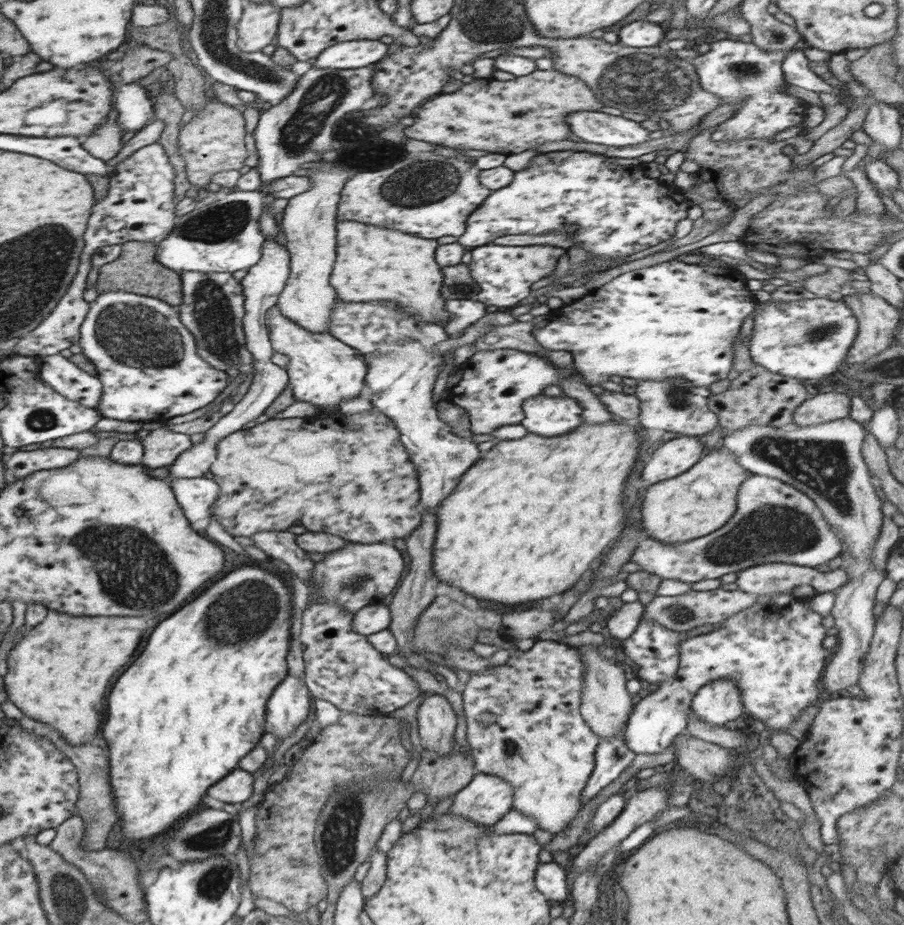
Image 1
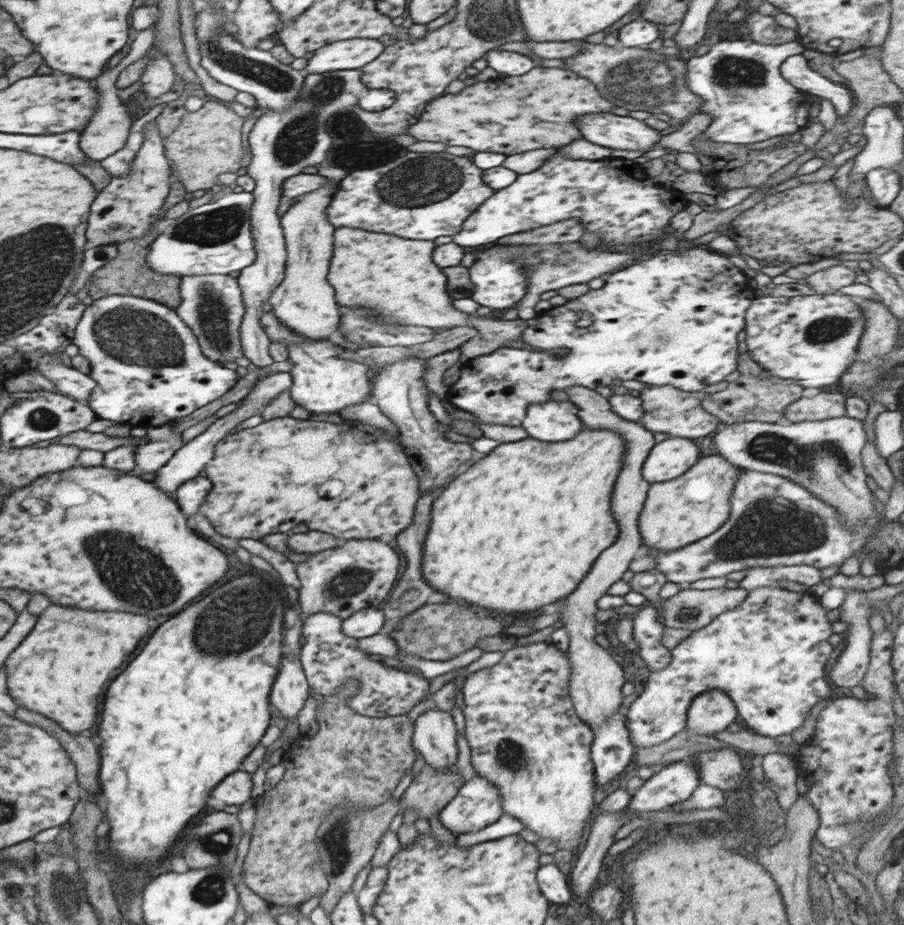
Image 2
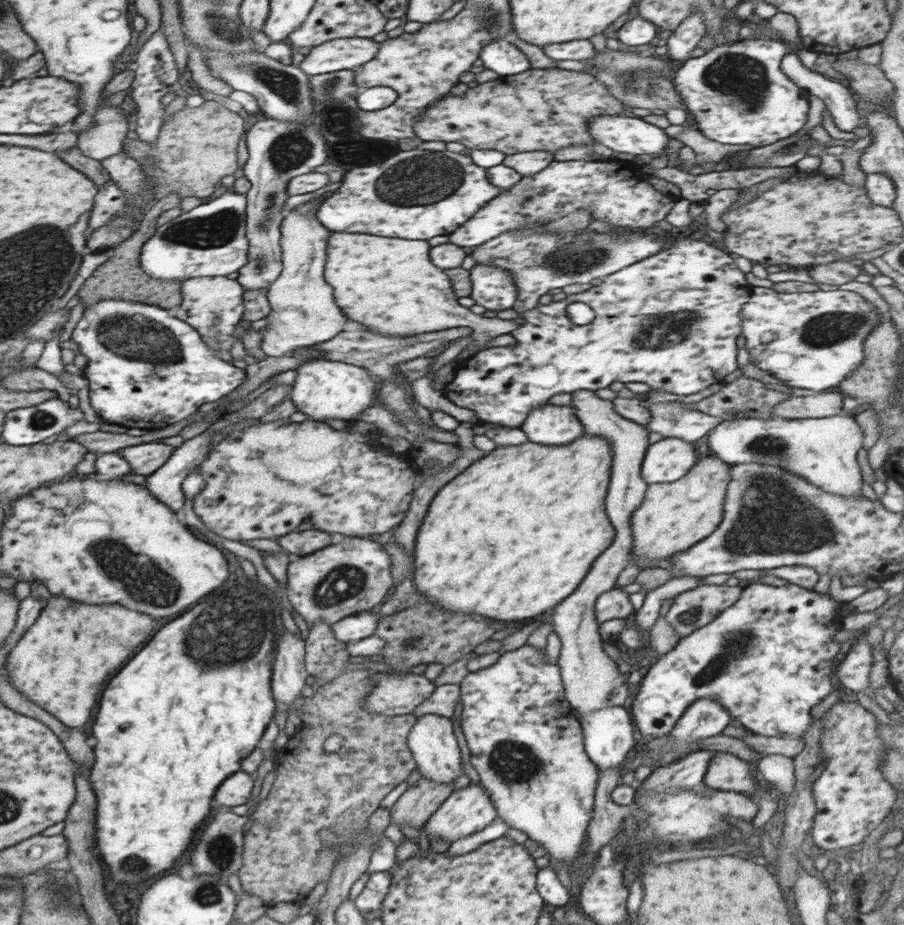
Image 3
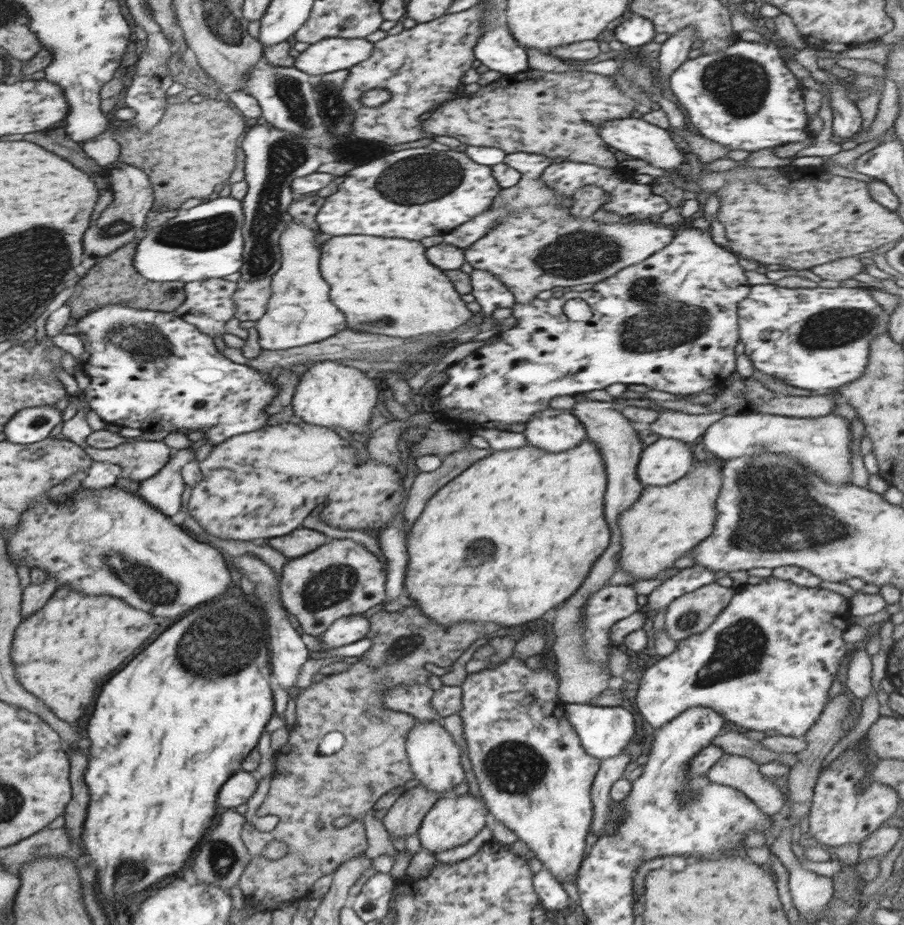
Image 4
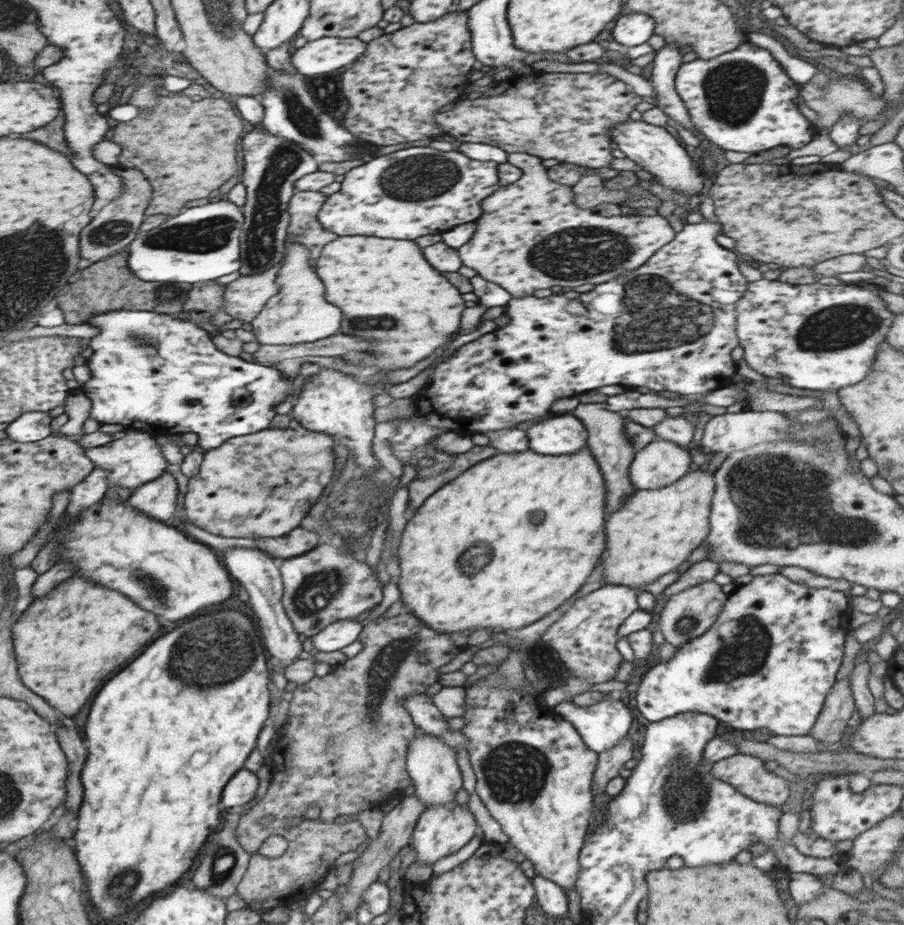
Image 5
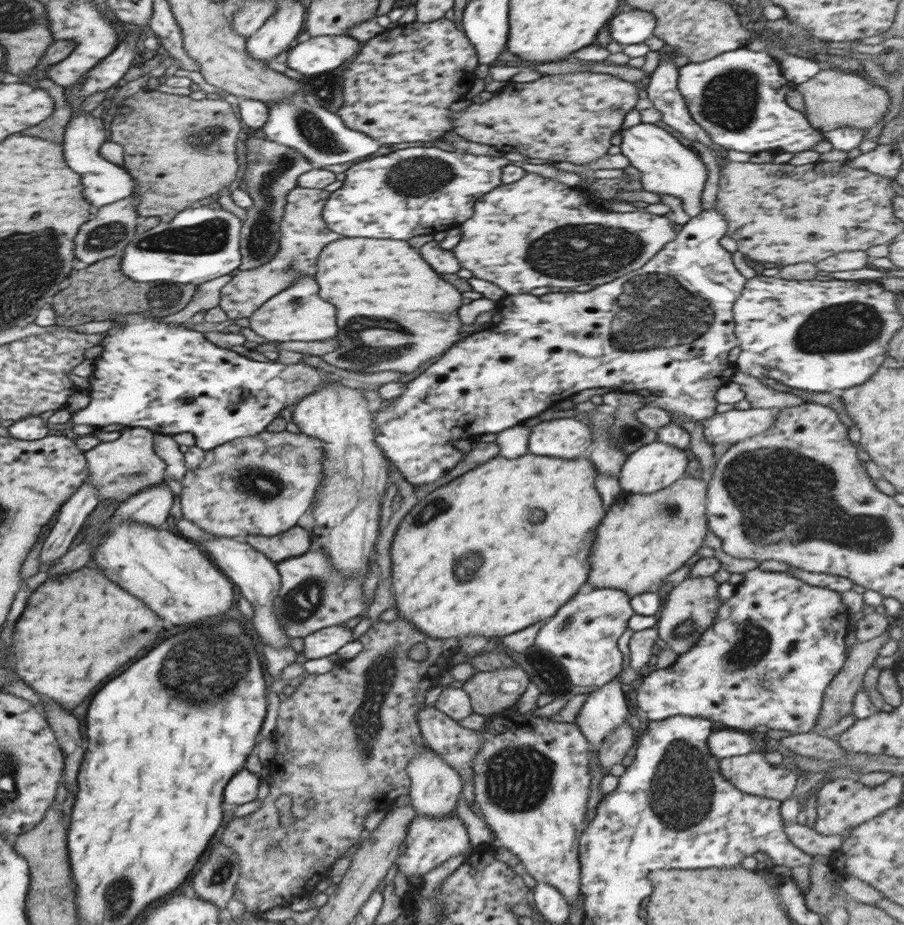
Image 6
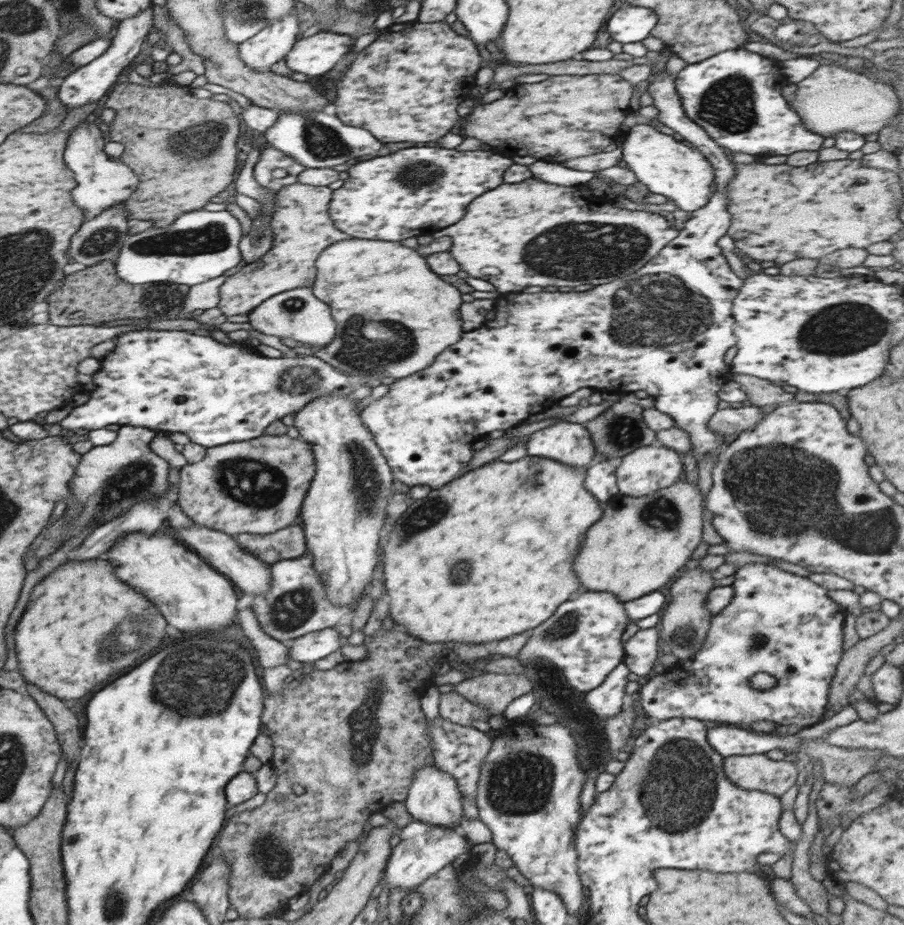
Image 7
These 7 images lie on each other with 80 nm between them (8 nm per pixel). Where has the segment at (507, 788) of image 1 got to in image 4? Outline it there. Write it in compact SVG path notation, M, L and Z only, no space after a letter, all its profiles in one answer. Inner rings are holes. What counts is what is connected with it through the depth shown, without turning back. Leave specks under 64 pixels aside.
M451 793L439 799L434 804L434 807L426 813L417 833L421 846L436 855L437 852L450 850L474 838L478 832L487 826L490 818L491 816L486 808L486 804L480 798L476 798L469 793L464 794L464 796L457 796Z

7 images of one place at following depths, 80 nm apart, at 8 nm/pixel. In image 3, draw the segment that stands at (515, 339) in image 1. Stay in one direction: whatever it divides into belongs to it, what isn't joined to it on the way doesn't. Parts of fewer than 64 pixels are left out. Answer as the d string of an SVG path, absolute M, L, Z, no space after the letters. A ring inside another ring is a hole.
M333 232L328 240L328 258L324 276L326 282L334 288L334 298L336 304L346 312L346 316L354 322L360 322L360 326L382 336L397 334L424 334L424 332L438 332L446 328L458 328L458 326L468 326L472 330L472 338L465 349L460 352L456 359L461 362L475 355L481 348L494 338L512 333L518 329L518 324L514 320L500 320L498 317L489 318L477 314L456 302L458 296L452 292L448 276L436 268L428 254L430 254L430 244L428 242L406 242L404 238L382 238L382 236L372 236L372 234L348 234L348 232Z

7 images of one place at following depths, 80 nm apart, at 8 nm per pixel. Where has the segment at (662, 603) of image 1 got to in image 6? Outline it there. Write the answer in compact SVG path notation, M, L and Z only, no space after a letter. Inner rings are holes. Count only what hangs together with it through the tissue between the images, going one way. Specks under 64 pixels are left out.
M689 576L668 594L668 601L657 620L659 638L678 655L686 652L698 642L704 631L712 626L714 617L721 607L718 594L719 583L710 576Z

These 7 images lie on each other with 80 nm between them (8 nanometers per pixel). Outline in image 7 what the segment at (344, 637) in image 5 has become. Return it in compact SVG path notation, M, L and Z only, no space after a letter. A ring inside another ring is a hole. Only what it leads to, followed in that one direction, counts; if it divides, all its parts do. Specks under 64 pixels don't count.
M334 628L322 629L302 635L288 642L289 659L306 664L314 664L332 652L336 652L345 641Z

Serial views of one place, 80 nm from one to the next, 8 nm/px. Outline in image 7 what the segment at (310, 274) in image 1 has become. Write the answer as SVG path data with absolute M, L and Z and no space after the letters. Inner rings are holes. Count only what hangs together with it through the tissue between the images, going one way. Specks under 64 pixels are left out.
M298 287L273 297L267 298L248 314L249 323L254 330L268 334L268 336L278 336L278 338L291 338L302 344L318 345L324 347L332 342L336 336L336 322L330 314L330 306L326 306L322 300L318 300L312 288Z

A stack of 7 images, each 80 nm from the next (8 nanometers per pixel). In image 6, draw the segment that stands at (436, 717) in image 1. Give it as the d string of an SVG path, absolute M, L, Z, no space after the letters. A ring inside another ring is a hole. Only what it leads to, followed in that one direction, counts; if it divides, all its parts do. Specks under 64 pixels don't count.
M424 747L415 754L407 766L407 773L411 778L409 790L410 806L414 808L416 815L429 817L443 817L457 812L458 800L461 798L463 780L457 770L450 766L445 758L442 758L430 747Z

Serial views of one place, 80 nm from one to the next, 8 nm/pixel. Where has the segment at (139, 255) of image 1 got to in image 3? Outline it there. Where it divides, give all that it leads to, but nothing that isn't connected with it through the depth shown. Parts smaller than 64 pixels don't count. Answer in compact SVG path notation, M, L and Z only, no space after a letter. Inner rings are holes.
M167 194L166 197L158 199L148 212L145 213L142 223L139 226L140 228L136 231L134 230L128 240L122 241L122 244L116 246L114 256L100 265L91 277L86 279L78 292L81 300L86 300L88 304L94 304L106 299L126 299L134 300L134 302L146 302L146 304L174 311L183 299L181 295L182 282L148 276L140 268L139 252L143 242L148 240L150 235L154 233L154 229L157 228L157 218L169 209L180 206L180 202L178 194Z

